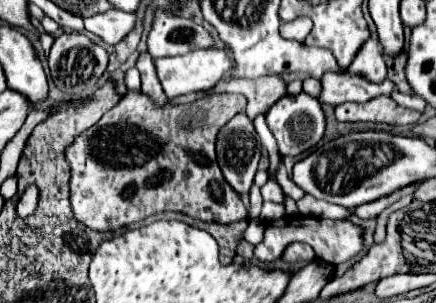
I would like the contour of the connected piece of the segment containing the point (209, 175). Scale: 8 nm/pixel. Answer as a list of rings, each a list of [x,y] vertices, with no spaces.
[[[129,90],[123,100],[105,112],[101,120],[83,132],[71,148],[67,160],[71,164],[71,208],[79,222],[91,230],[117,230],[139,222],[151,214],[173,210],[203,222],[231,224],[247,218],[247,210],[239,194],[229,188],[221,168],[217,166],[215,140],[219,130],[247,106],[241,94],[209,94],[189,104],[155,108],[141,90]]]

